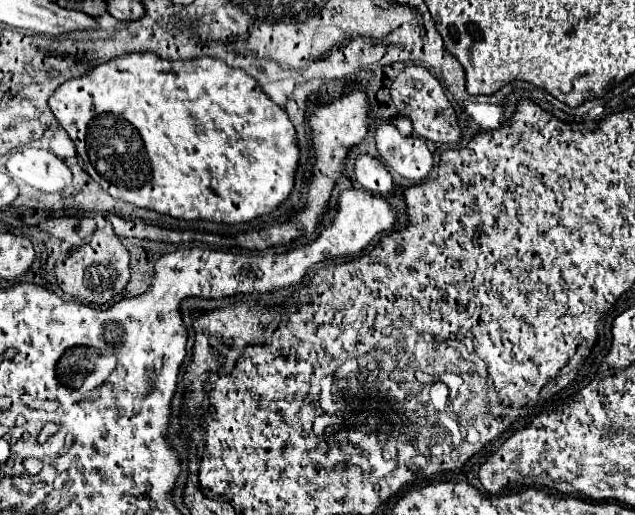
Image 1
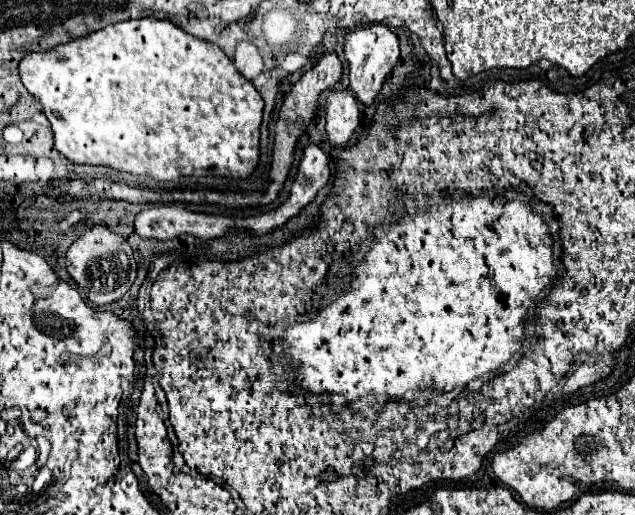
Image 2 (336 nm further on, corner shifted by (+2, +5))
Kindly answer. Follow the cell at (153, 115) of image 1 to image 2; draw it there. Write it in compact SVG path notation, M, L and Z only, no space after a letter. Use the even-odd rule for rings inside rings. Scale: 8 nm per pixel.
M140 18L140 20L128 20L120 24L112 24L100 32L94 32L92 36L76 38L68 44L60 44L48 52L34 52L24 56L20 62L20 78L26 90L36 96L42 106L44 114L52 124L56 150L66 156L74 164L92 164L92 166L110 166L114 170L122 170L134 176L150 176L158 182L176 180L180 176L228 176L228 178L248 178L260 162L260 124L262 124L262 110L264 100L256 92L254 84L248 82L234 66L234 62L212 42L194 38L180 30L178 26L170 24L168 20L158 18Z

